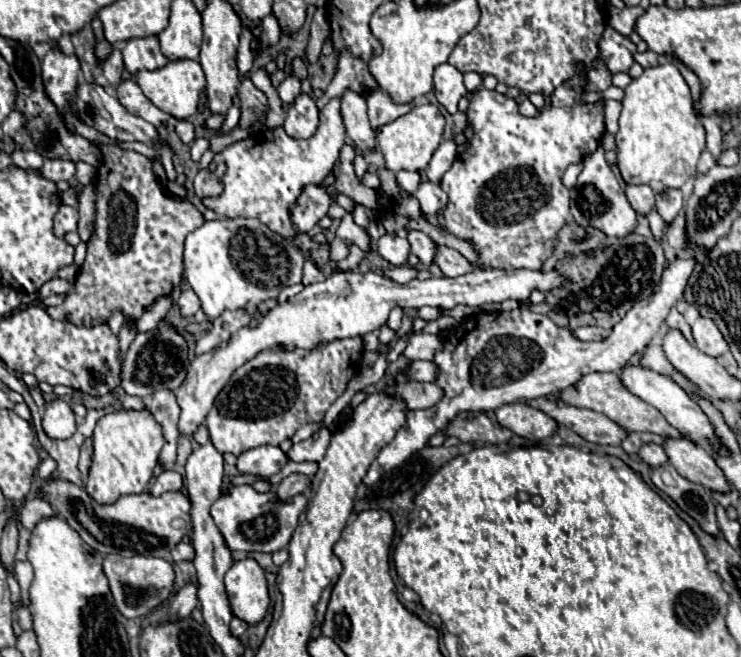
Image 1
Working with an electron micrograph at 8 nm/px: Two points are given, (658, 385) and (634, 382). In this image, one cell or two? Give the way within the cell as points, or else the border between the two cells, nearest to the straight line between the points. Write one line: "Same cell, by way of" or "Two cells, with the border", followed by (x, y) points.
Same cell, by way of (646, 377)

